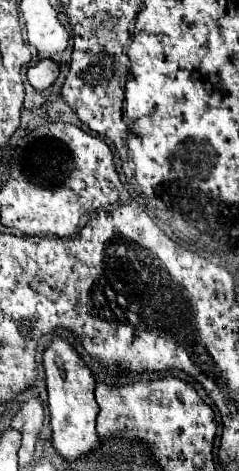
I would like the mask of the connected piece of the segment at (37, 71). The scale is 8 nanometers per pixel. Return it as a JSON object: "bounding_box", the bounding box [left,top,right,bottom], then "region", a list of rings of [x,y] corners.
{"bounding_box":[28,59,58,91],"region":[[[42,59],[28,69],[28,81],[38,91],[48,89],[56,81],[56,77],[58,77],[58,63],[52,59]]]}

